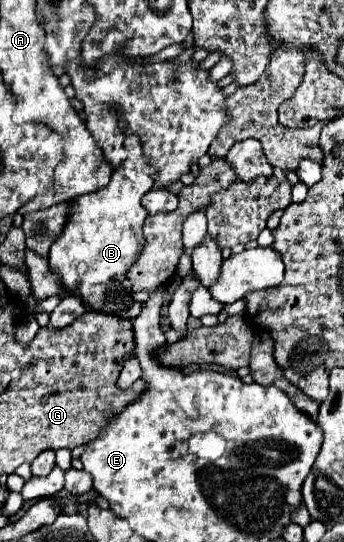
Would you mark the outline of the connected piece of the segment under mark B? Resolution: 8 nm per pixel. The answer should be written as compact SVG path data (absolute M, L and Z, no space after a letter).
M127 129L125 133L125 147L129 149L127 159L113 171L107 187L81 195L73 203L77 209L73 209L65 233L49 251L49 267L61 287L69 295L79 297L89 311L103 311L115 317L125 317L125 311L135 303L127 271L135 265L145 245L141 227L149 213L141 205L141 197L153 189L153 179L143 171L145 161L139 137L133 137Z

